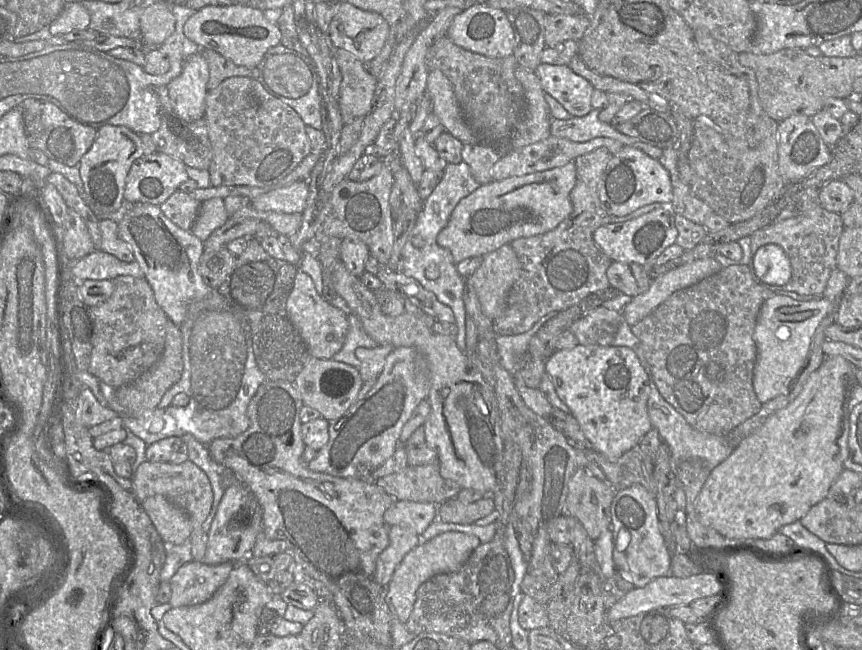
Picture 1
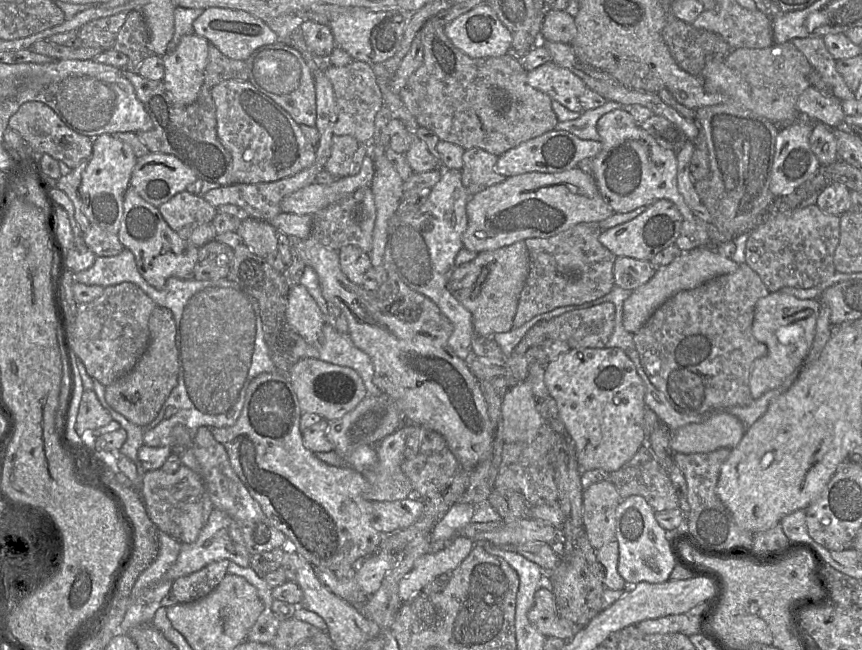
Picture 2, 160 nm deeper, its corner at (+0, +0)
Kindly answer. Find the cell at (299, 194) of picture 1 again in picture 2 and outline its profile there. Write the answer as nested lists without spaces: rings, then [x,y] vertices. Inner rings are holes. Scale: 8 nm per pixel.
[[[368,154],[356,175],[336,179],[332,184],[311,183],[287,196],[280,208],[284,213],[314,215],[320,210],[339,202],[359,188],[370,186],[374,177],[374,163]]]

